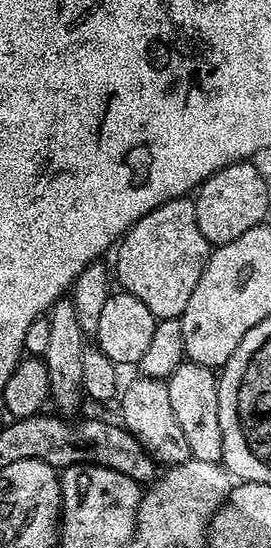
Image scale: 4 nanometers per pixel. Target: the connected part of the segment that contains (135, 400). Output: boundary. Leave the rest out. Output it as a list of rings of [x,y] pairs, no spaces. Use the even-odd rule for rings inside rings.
[[[136,376],[129,383],[124,383],[119,394],[121,402],[120,425],[143,444],[145,451],[151,455],[158,464],[168,468],[177,466],[180,462],[190,459],[187,439],[183,437],[183,431],[179,429],[179,423],[175,420],[175,411],[171,409],[171,396],[167,392],[167,381],[163,378],[146,378]]]

